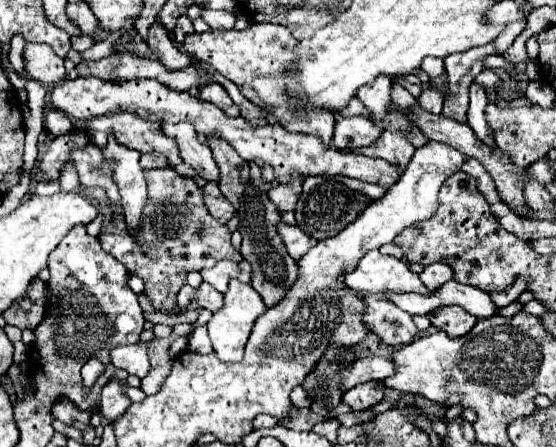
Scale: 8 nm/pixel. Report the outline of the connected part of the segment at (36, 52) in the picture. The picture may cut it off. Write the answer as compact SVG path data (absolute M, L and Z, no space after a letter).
M27 43L23 51L25 61L25 73L45 85L55 85L65 79L65 67L63 59L49 49L49 45L41 43Z

